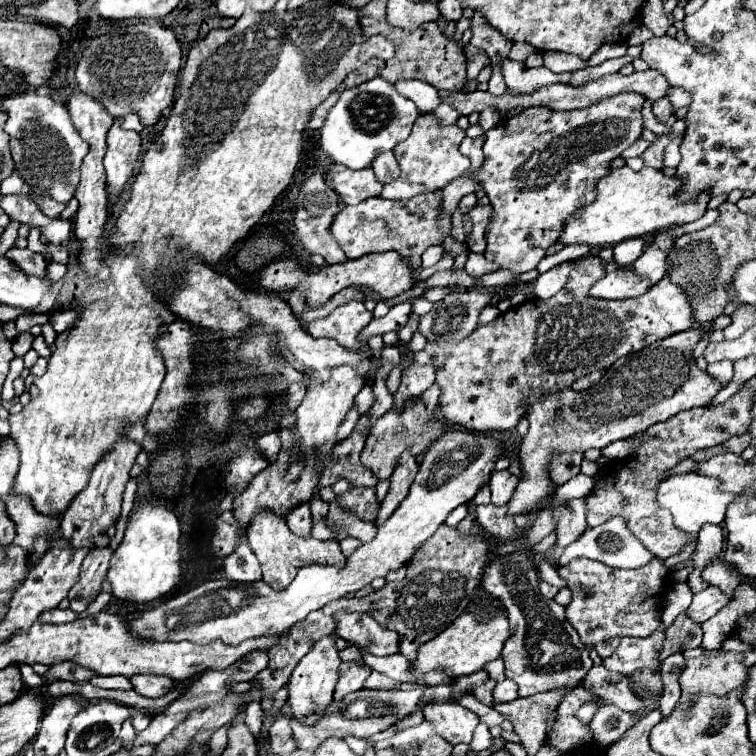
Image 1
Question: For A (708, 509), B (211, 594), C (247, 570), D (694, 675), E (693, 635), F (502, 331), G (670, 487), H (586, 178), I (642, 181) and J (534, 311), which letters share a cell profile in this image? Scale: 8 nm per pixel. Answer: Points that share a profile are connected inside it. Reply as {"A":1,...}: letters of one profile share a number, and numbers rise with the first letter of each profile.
{"A":1,"B":2,"C":3,"D":4,"E":5,"F":6,"G":1,"H":7,"I":8,"J":6}

